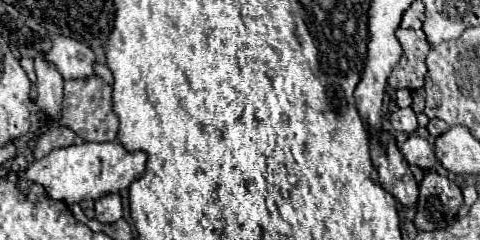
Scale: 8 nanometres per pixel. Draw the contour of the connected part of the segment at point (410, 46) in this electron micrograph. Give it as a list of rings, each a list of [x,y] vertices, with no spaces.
[[[398,28],[398,40],[402,42],[404,54],[400,62],[394,66],[388,84],[392,88],[406,88],[406,90],[418,90],[424,86],[426,78],[426,56],[430,52],[430,42],[426,40],[424,30],[412,30],[412,28]]]

